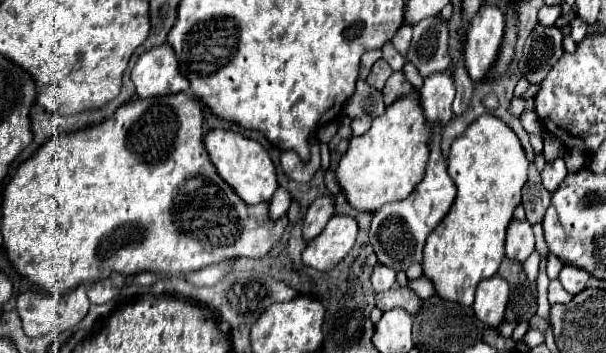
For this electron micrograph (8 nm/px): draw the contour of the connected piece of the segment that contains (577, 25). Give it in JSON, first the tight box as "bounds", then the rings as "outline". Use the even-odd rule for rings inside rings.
{"bounds":[570,19,588,41],"outline":[[[572,19],[572,33],[570,33],[570,37],[574,39],[574,41],[580,41],[580,39],[584,39],[584,35],[588,33],[588,27],[586,27],[586,23],[582,21],[582,19]]]}

